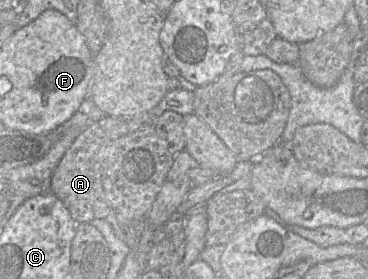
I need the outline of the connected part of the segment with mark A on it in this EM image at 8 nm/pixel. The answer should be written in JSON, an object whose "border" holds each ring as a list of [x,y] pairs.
{"border":[[[152,113],[133,117],[106,116],[81,133],[68,148],[52,174],[51,192],[63,202],[77,224],[105,219],[111,214],[112,208],[107,202],[101,180],[102,164],[108,148],[122,136],[154,126],[155,120]]]}

